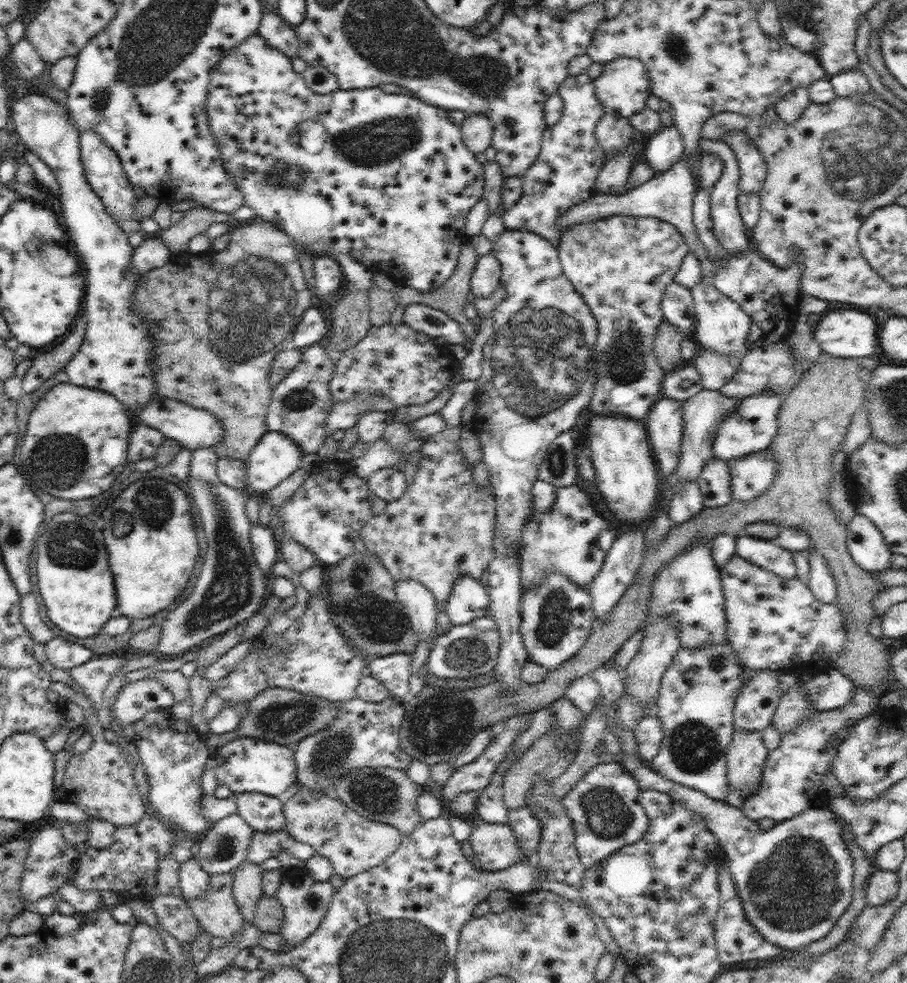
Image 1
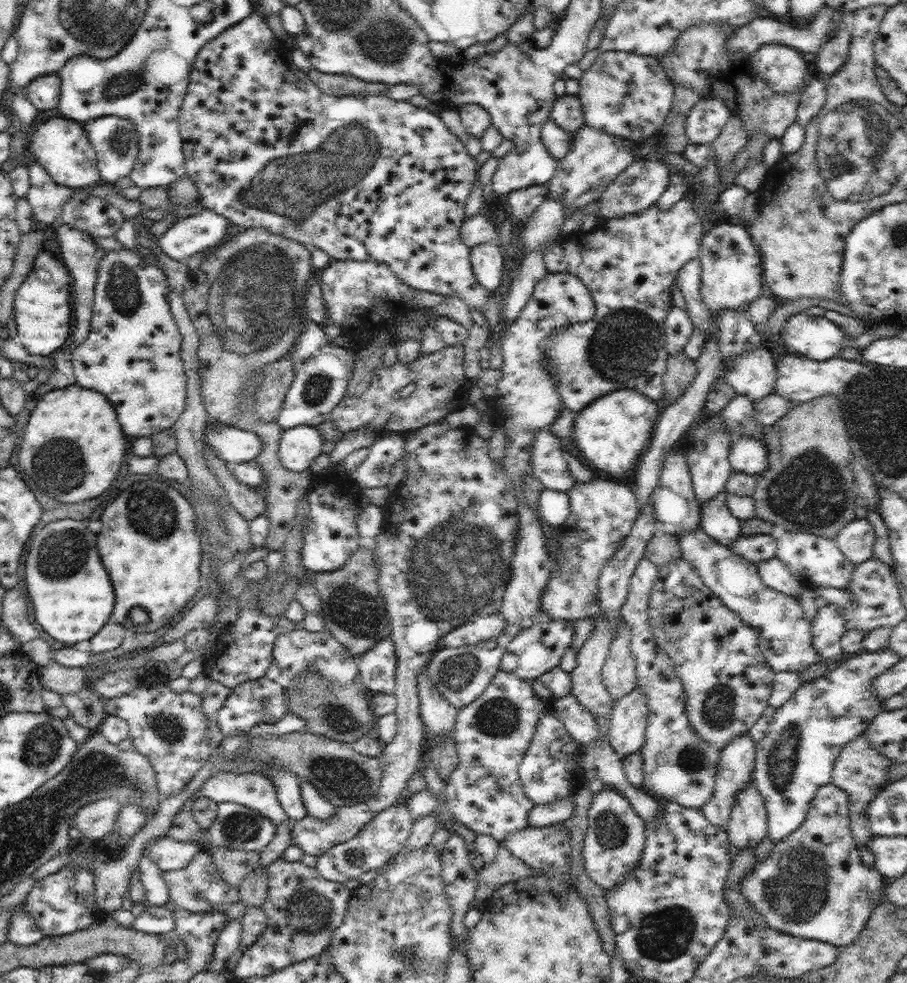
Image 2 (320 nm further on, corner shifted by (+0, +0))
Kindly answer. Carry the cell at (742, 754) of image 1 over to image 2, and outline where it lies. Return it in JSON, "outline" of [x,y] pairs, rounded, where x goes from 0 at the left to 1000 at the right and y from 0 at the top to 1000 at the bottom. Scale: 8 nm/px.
{"outline":[[[826,796],[814,805],[806,833],[799,841],[804,857],[814,864],[834,863],[846,850],[846,825],[842,812],[836,803]]]}

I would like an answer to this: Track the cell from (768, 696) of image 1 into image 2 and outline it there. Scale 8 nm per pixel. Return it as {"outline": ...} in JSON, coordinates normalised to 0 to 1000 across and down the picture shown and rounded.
{"outline":[[[827,747],[817,748],[807,752],[803,758],[794,764],[794,775],[792,777],[792,787],[789,787],[787,810],[774,821],[773,826],[787,840],[799,842],[806,833],[807,821],[811,815],[814,805],[828,796],[829,785],[832,779],[834,756],[827,751]]]}

